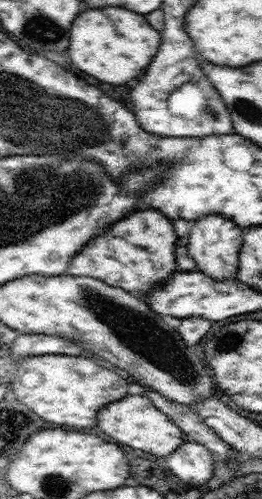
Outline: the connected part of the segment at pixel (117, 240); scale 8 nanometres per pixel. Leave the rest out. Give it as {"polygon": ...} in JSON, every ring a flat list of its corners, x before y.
{"polygon":[[137,210,127,218,115,222,107,232,93,238,68,264,67,274,93,277,109,286,119,286,132,296,147,296,153,288,161,286,165,278,171,278,177,270,175,244,177,233,173,222,157,210]]}

